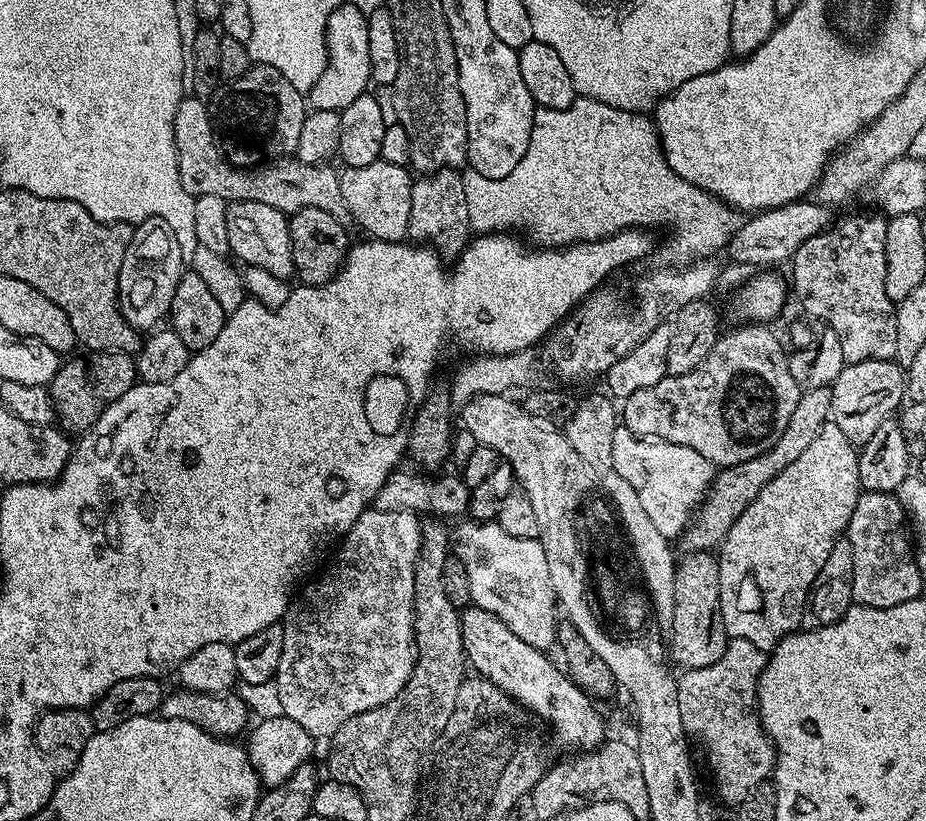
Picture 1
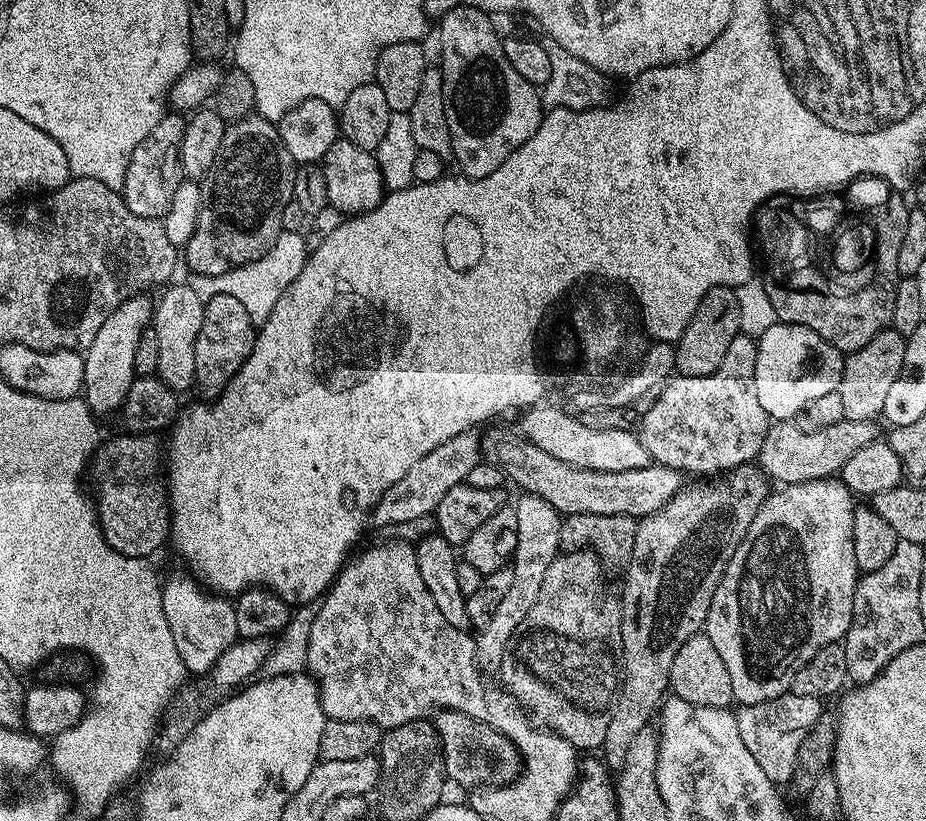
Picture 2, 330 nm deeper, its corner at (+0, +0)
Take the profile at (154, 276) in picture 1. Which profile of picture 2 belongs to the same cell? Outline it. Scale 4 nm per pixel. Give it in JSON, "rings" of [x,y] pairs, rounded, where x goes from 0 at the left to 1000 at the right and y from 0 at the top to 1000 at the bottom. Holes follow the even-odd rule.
{"rings":[[[160,358],[141,361],[136,368],[129,370],[119,387],[110,392],[110,402],[106,402],[102,417],[90,430],[89,477],[100,503],[121,502],[125,496],[126,501],[135,491],[145,462],[145,426],[149,426],[149,412],[156,408],[166,385],[166,365],[162,362]]]}

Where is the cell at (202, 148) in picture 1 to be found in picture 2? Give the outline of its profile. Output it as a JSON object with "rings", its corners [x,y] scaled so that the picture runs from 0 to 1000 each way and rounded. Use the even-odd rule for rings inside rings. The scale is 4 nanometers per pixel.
{"rings":[[[174,140],[166,158],[162,158],[162,163],[158,163],[158,168],[153,168],[153,173],[140,188],[132,225],[134,250],[140,256],[140,261],[149,261],[163,268],[173,268],[179,261],[184,241],[188,239],[188,231],[192,231],[197,218],[194,174],[200,150],[198,140]]]}

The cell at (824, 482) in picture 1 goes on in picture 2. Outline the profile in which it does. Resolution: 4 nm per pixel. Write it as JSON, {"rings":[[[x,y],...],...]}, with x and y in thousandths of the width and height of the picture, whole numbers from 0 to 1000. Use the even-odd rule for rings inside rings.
{"rings":[[[895,582],[893,585],[876,585],[865,590],[848,590],[841,597],[828,605],[825,613],[821,615],[819,626],[797,670],[793,670],[793,680],[782,695],[782,703],[778,705],[775,719],[767,733],[767,743],[762,756],[762,772],[767,782],[771,782],[771,792],[775,792],[775,801],[784,811],[784,817],[788,821],[788,836],[790,837],[790,851],[796,859],[822,857],[832,855],[836,850],[848,847],[855,837],[855,827],[888,792],[893,784],[906,784],[910,781],[913,772],[918,762],[920,752],[920,734],[924,722],[924,709],[927,705],[927,693],[922,685],[922,660],[920,659],[920,629],[922,625],[922,602],[905,582]]]}

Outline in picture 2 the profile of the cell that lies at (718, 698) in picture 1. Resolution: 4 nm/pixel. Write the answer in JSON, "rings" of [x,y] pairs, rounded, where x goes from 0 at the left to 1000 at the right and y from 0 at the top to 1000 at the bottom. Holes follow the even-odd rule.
{"rings":[[[848,845],[832,855],[805,857],[798,866],[794,868],[797,894],[801,894],[801,904],[806,904],[806,914],[814,918],[814,928],[823,933],[827,948],[832,948],[835,955],[850,956],[855,949],[862,928],[862,909],[866,909],[879,879],[883,879],[888,854],[883,850]]]}

